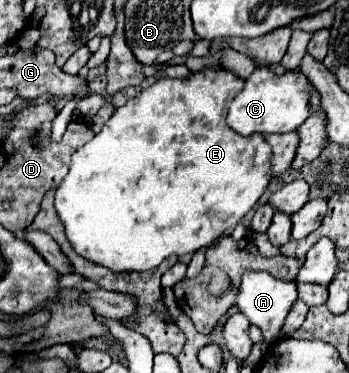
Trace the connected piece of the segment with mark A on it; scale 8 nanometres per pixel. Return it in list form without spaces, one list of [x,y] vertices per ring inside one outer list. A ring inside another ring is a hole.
[[[246,270],[242,274],[242,282],[238,286],[236,306],[250,320],[250,324],[256,324],[262,330],[264,342],[272,342],[280,336],[280,328],[282,328],[284,318],[286,318],[288,310],[292,308],[292,302],[296,300],[296,296],[298,296],[298,292],[296,292],[294,282],[274,278],[274,276],[270,276],[270,272]]]

